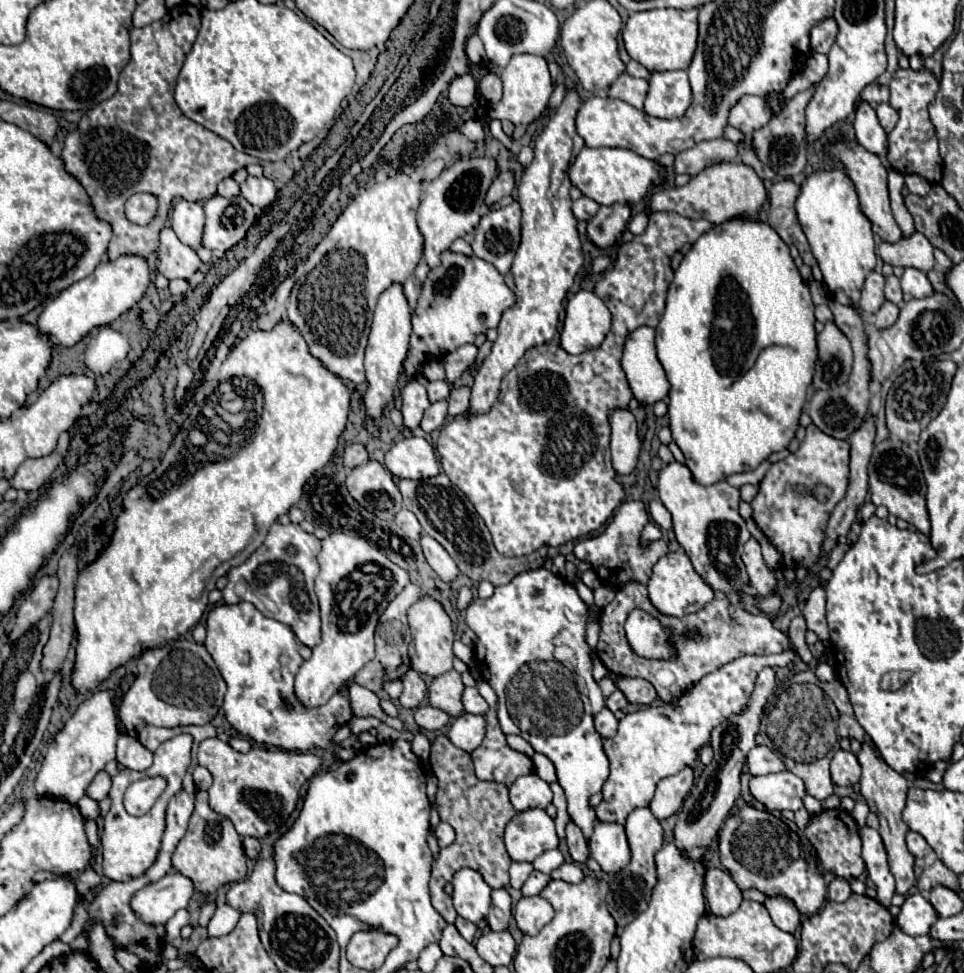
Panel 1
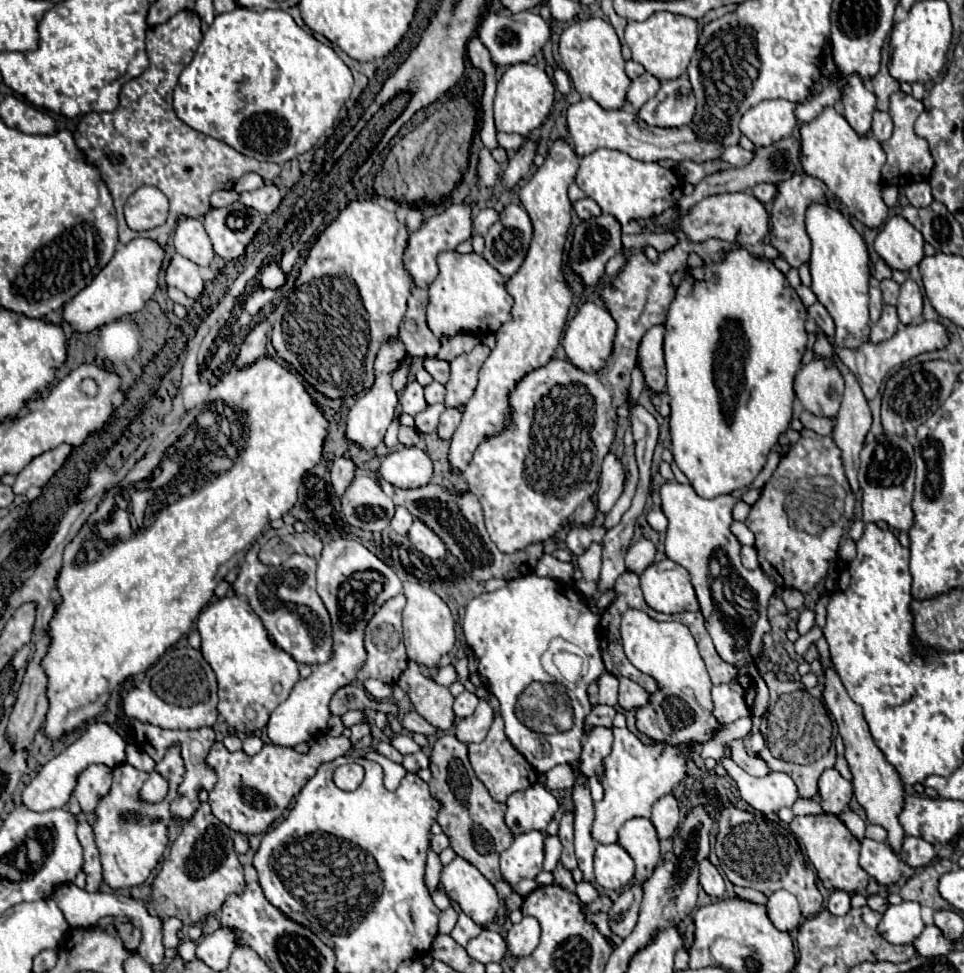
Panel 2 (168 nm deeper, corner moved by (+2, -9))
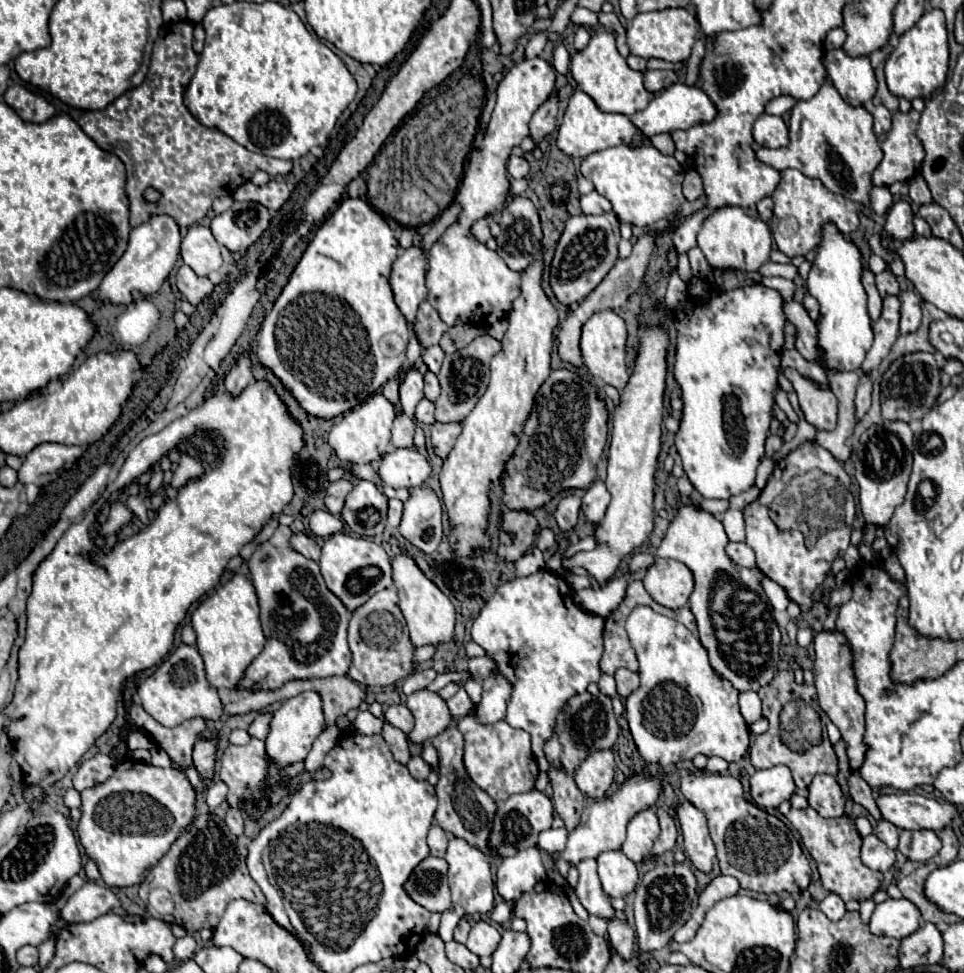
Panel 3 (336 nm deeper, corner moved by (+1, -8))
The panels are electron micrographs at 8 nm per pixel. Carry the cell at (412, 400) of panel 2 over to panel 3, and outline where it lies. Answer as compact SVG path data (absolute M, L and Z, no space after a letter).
M401 367L399 373L403 375L403 381L399 383L399 399L403 405L403 411L407 417L415 417L415 407L423 399L423 375L415 367Z

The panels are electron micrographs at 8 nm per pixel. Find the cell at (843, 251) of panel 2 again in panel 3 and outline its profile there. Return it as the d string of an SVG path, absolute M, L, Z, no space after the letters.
M825 225L823 229L823 241L817 247L817 257L813 261L813 267L807 277L807 291L819 301L819 319L817 319L817 347L821 349L819 353L819 365L825 371L857 371L865 359L865 353L869 351L873 343L873 329L871 329L871 319L867 313L867 293L861 285L861 253L859 249L835 229L835 225Z

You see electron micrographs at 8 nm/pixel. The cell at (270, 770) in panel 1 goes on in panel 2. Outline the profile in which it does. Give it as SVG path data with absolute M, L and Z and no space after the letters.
M324 734L312 742L308 754L298 754L294 748L266 744L256 756L246 756L242 750L228 752L222 742L214 742L206 756L206 766L218 774L218 782L208 798L212 814L234 832L246 836L264 834L272 822L284 814L290 800L316 774L318 766L344 756L350 746L352 744L346 736L334 738Z

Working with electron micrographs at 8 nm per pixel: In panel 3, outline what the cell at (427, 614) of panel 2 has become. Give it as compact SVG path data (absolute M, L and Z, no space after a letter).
M399 553L391 559L393 565L393 583L399 593L399 607L403 611L403 617L407 619L407 627L411 631L411 641L415 647L421 645L439 645L443 641L453 639L453 627L455 627L455 607L449 601L449 597L431 581L425 577L425 573L417 567L417 563L407 555Z

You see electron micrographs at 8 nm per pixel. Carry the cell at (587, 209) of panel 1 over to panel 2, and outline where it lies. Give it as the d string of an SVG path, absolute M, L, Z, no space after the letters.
M582 198L582 200L574 202L574 210L576 210L576 214L578 214L580 220L588 220L588 218L592 218L592 216L602 214L600 206L598 206L594 200L590 200L590 198Z

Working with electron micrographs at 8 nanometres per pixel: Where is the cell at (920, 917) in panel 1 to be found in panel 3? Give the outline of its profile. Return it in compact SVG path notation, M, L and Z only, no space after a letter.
M887 899L879 903L871 917L871 933L903 939L919 927L919 909L907 899Z

